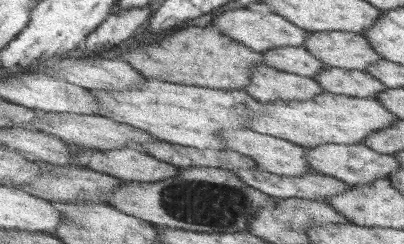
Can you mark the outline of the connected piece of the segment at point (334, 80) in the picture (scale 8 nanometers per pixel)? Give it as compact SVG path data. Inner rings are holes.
M328 67L314 78L320 82L325 93L355 98L374 98L376 93L382 93L386 89L377 78L360 70Z

